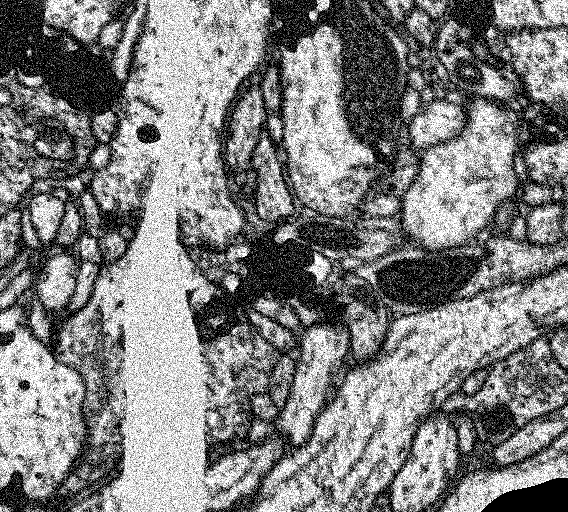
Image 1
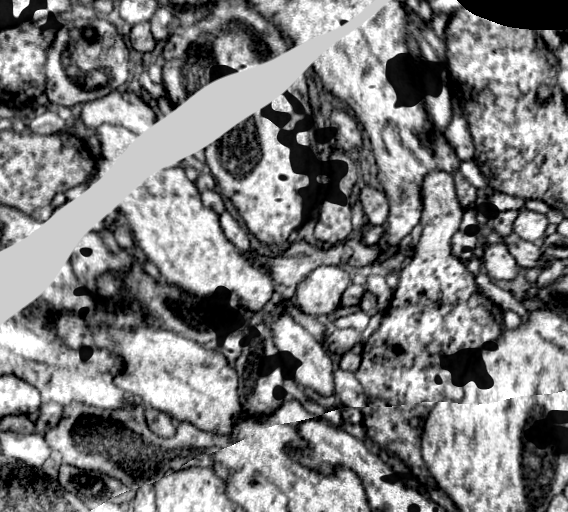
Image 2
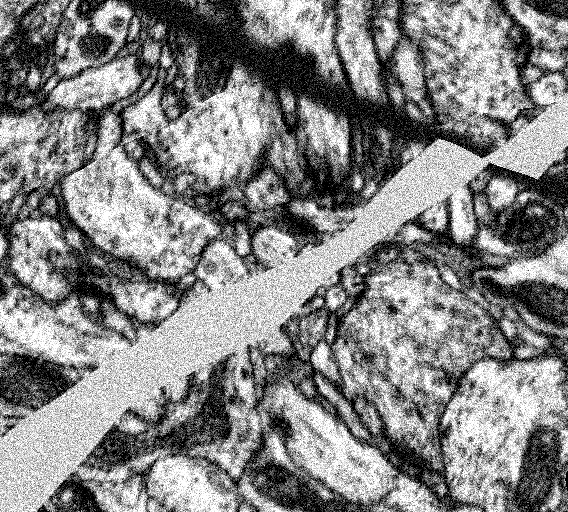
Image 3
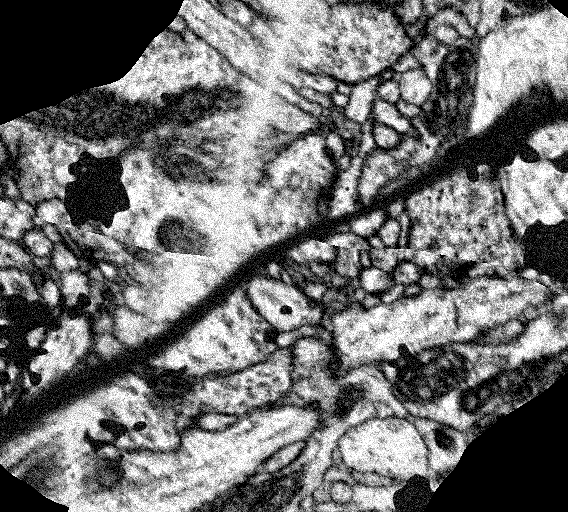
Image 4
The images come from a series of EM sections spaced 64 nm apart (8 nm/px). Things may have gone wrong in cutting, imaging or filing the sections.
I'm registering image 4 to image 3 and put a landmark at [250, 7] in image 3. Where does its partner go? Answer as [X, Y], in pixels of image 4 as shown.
[132, 102]

